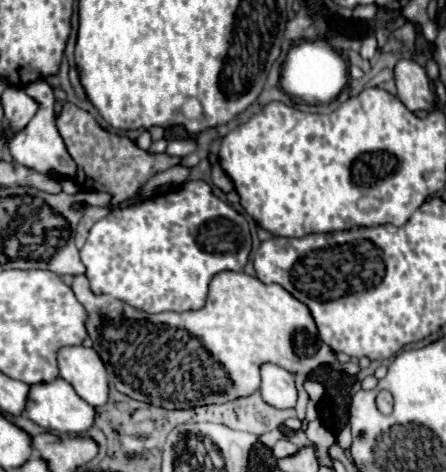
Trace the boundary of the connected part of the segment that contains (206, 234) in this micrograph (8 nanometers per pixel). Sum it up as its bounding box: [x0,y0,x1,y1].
[80,180,252,314]

